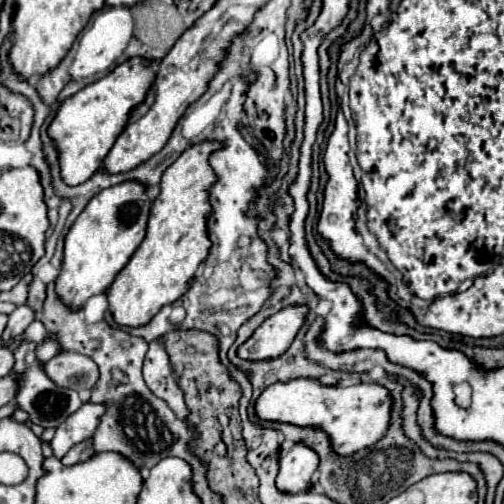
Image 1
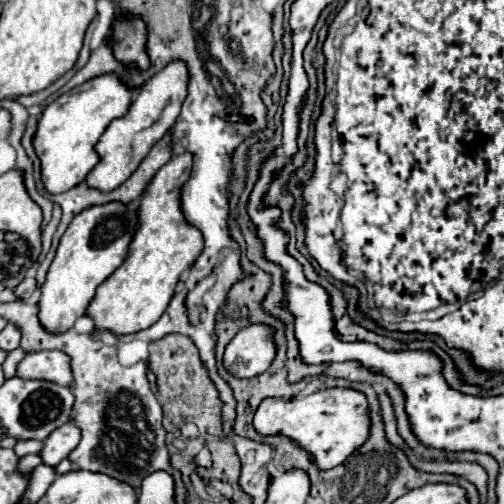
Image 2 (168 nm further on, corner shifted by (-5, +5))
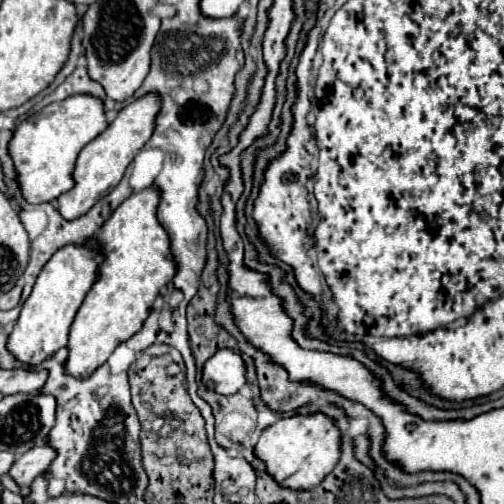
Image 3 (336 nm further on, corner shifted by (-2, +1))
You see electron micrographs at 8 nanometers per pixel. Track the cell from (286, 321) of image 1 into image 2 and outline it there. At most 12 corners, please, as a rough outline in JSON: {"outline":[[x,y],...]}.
{"outline":[[269,326],[237,332],[223,354],[235,378],[265,372],[275,358]]}

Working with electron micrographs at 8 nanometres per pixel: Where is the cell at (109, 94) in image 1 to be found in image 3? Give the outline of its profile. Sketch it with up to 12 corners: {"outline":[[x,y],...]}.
{"outline":[[76,94],[14,128],[22,196],[54,202],[80,150],[108,128],[104,102]]}

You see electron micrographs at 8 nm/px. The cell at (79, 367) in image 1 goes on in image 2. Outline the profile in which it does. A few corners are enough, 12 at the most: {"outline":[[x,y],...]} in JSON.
{"outline":[[59,350],[25,354],[17,364],[23,380],[69,386],[69,356]]}

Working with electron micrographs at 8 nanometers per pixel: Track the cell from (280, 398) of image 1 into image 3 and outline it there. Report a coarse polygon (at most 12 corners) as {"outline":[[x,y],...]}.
{"outline":[[324,412],[280,418],[256,454],[308,490],[338,464],[342,432]]}

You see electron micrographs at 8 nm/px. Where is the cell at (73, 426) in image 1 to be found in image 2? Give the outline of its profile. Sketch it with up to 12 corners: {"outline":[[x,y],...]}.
{"outline":[[73,422],[59,426],[39,452],[43,464],[57,466],[79,444]]}

